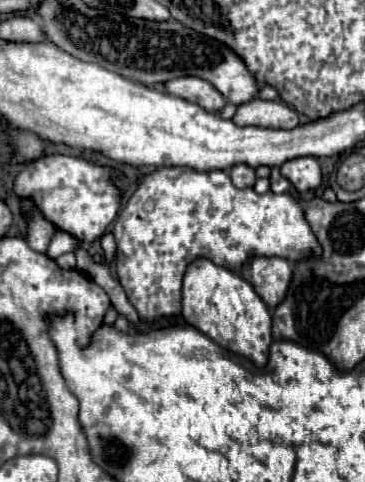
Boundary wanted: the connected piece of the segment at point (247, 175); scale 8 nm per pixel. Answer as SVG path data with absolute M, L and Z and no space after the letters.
M239 163L239 167L231 169L231 179L235 183L235 187L243 189L243 187L253 187L255 183L255 169L253 167L243 167L243 163Z

